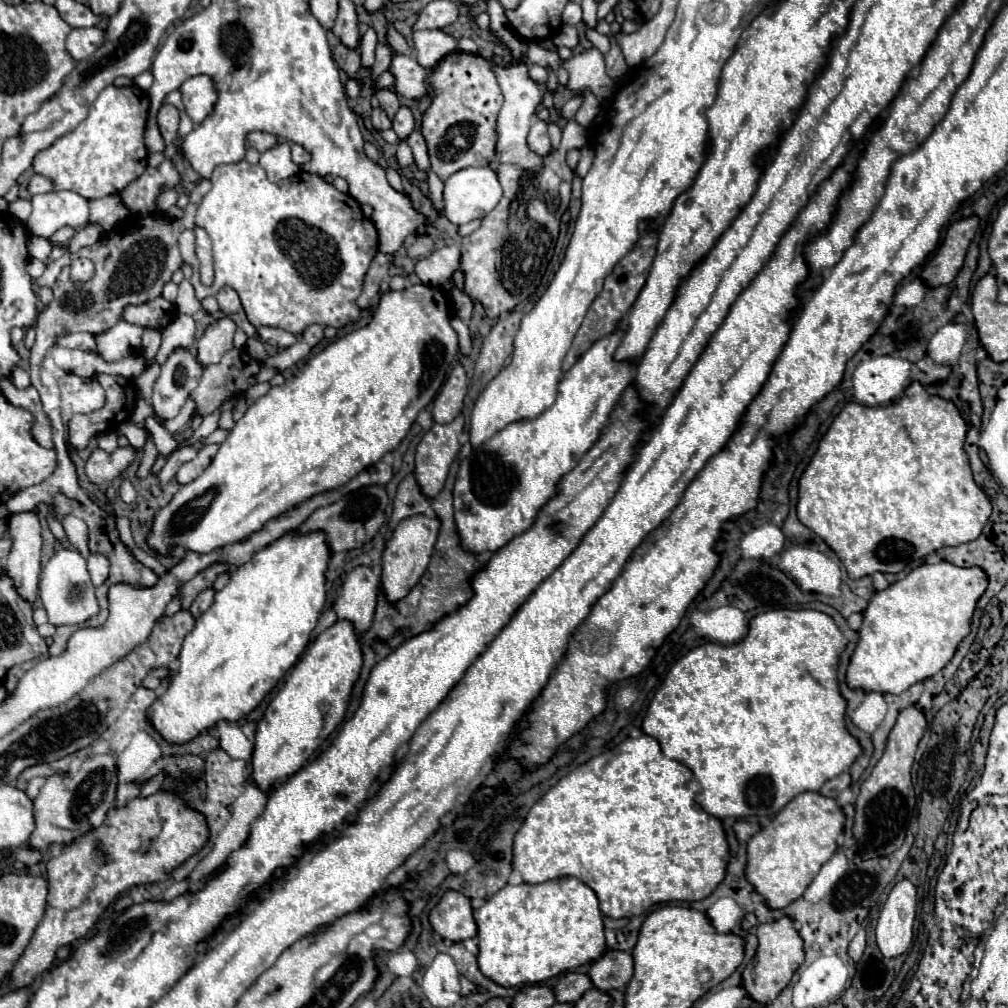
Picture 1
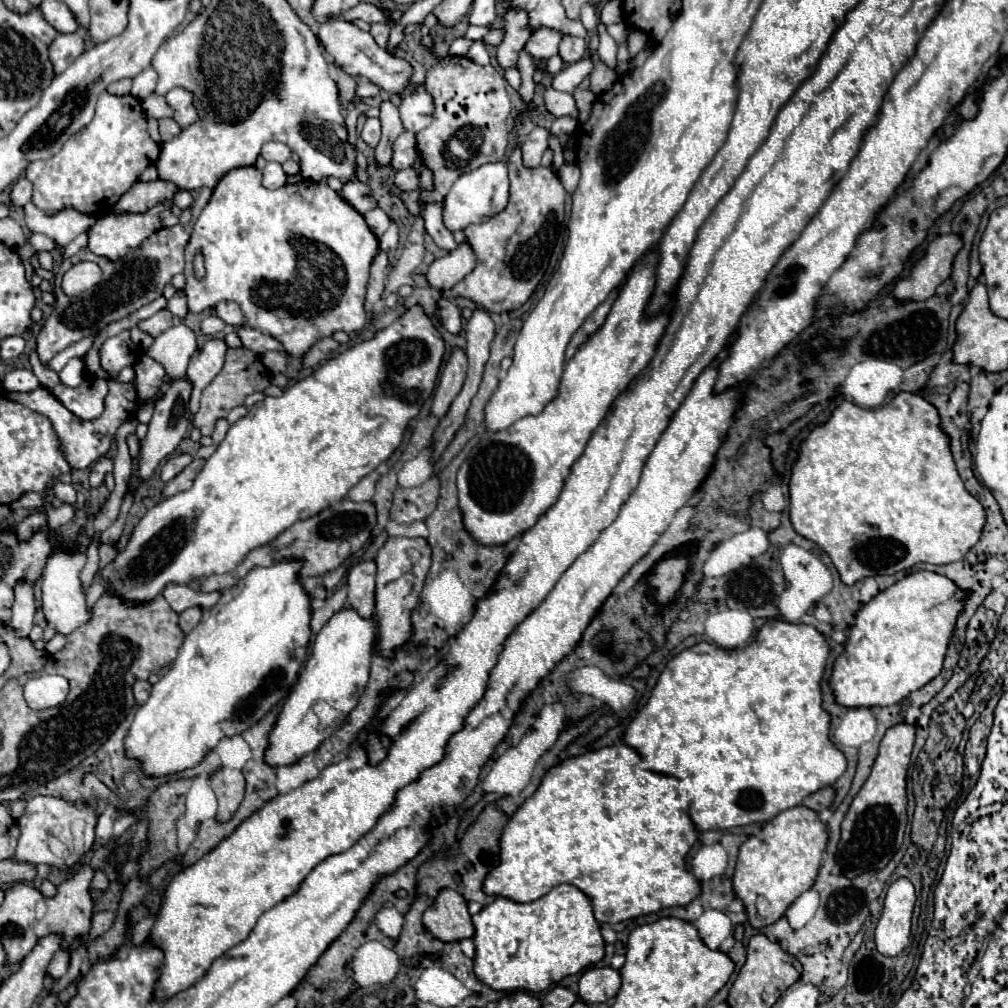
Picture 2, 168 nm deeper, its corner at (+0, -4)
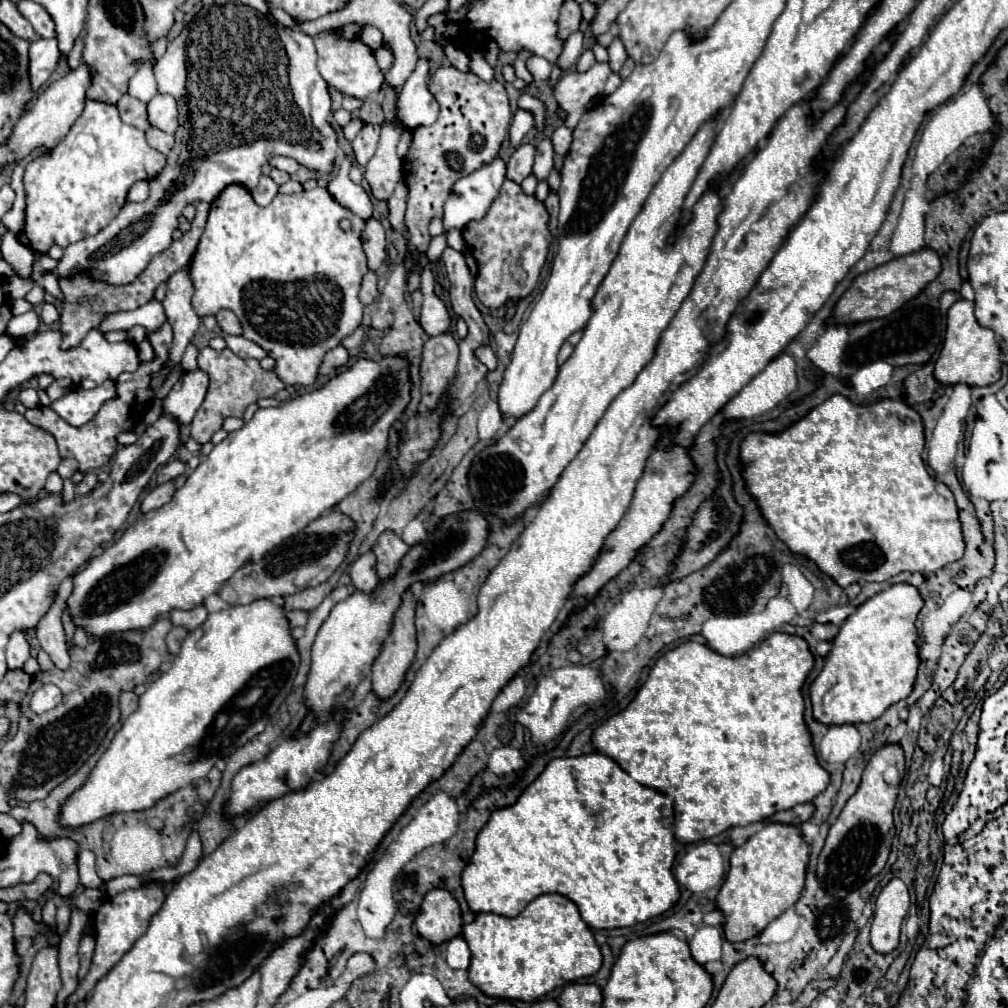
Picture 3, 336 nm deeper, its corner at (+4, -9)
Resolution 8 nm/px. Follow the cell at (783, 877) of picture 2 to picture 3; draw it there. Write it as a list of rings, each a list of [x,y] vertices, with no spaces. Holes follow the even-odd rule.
[[[769,823],[761,831],[757,831],[753,837],[749,837],[743,845],[735,847],[731,853],[731,867],[725,877],[725,883],[721,885],[715,903],[717,909],[725,915],[723,933],[725,939],[731,943],[747,941],[757,937],[773,919],[777,919],[781,913],[785,913],[789,907],[793,907],[803,891],[805,883],[805,867],[809,859],[809,847],[805,841],[801,841],[801,831],[795,825],[781,825],[781,823]]]

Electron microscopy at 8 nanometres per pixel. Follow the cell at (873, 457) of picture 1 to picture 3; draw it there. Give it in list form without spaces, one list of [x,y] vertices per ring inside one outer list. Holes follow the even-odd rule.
[[[831,395],[829,399],[825,399],[821,405],[817,405],[817,407],[813,407],[803,419],[799,419],[799,421],[795,421],[791,427],[787,427],[785,431],[781,431],[781,433],[749,433],[743,441],[741,441],[741,451],[739,451],[739,461],[741,461],[741,467],[743,467],[743,471],[741,471],[741,475],[743,475],[743,481],[745,481],[745,491],[757,501],[757,507],[759,507],[759,511],[761,511],[761,515],[765,517],[765,521],[767,521],[767,525],[775,531],[775,535],[793,551],[793,553],[799,553],[799,555],[805,555],[805,557],[809,557],[825,575],[829,575],[839,587],[847,587],[847,585],[851,585],[851,583],[857,583],[859,579],[863,579],[863,581],[887,581],[887,579],[891,579],[891,577],[895,577],[895,575],[899,575],[901,571],[937,571],[937,569],[941,569],[941,567],[945,567],[947,563],[953,563],[953,561],[957,561],[957,559],[961,559],[961,553],[965,551],[965,543],[963,543],[963,537],[961,537],[961,523],[957,521],[957,505],[955,505],[955,499],[953,499],[953,493],[949,491],[949,487],[947,485],[941,485],[939,481],[935,481],[931,475],[929,475],[929,471],[927,471],[927,467],[925,467],[925,463],[923,463],[923,459],[921,459],[921,453],[923,453],[923,447],[925,447],[925,437],[923,437],[923,423],[921,423],[921,417],[919,417],[919,413],[917,411],[913,411],[913,409],[909,409],[909,405],[905,405],[905,401],[893,401],[893,399],[879,399],[879,401],[875,401],[875,403],[867,403],[867,405],[857,405],[857,403],[853,403],[853,401],[849,401],[847,397],[843,397],[843,395]]]

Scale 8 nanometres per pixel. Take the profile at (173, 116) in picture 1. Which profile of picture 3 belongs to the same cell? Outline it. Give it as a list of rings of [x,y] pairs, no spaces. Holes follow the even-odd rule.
[[[149,129],[147,131],[147,143],[153,147],[153,149],[157,149],[157,151],[161,151],[163,155],[167,155],[169,151],[171,151],[171,147],[173,147],[173,135],[167,135],[167,133],[161,133],[159,129]]]

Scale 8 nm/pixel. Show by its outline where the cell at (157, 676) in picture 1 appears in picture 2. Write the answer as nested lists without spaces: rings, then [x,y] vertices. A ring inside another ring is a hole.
[[[137,680],[133,684],[133,694],[139,704],[145,704],[145,700],[151,696],[151,684],[147,680]]]

